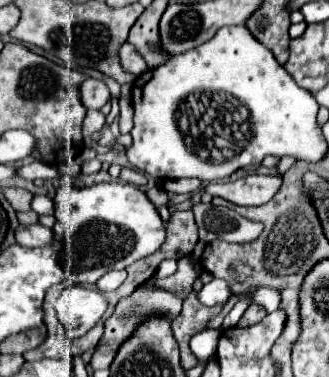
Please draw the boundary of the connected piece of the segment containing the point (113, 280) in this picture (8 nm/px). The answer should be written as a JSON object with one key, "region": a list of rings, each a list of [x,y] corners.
{"region":[[[111,270],[111,272],[107,272],[105,276],[101,276],[95,286],[97,286],[97,290],[101,290],[101,292],[111,292],[111,290],[119,288],[125,278],[127,278],[127,272],[125,272],[125,270]]]}

